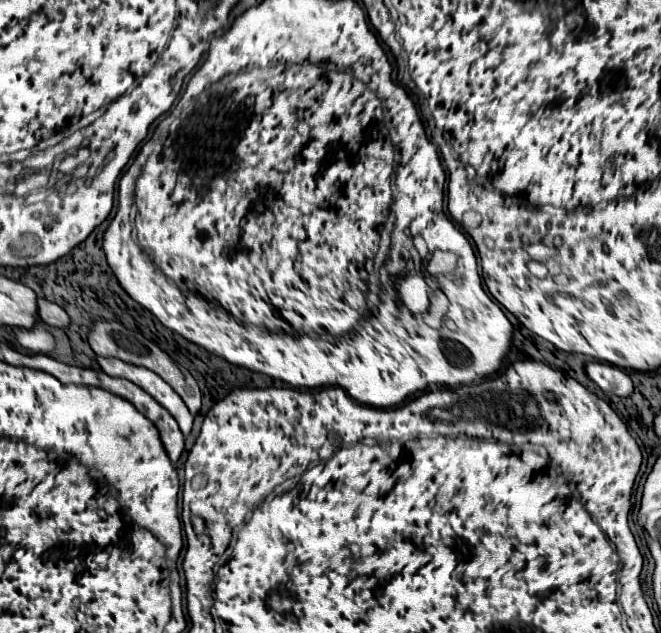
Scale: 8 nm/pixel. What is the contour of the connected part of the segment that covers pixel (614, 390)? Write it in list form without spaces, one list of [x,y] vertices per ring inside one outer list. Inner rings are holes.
[[[590,362],[586,366],[586,374],[604,390],[604,394],[616,394],[620,398],[626,398],[632,394],[632,380],[630,376],[612,366],[612,364],[604,364],[604,362]]]

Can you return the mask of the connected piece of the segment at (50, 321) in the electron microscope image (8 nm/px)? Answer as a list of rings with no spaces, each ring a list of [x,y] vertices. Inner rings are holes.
[[[38,298],[38,316],[48,326],[56,326],[56,328],[70,326],[70,316],[66,314],[66,310],[54,302],[44,300],[44,298]]]

